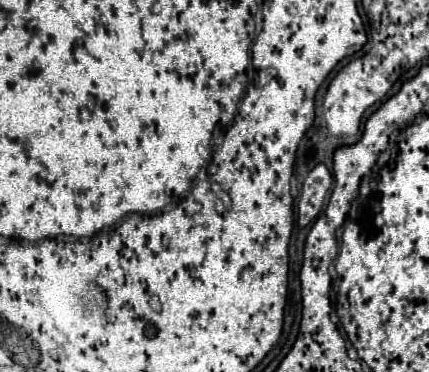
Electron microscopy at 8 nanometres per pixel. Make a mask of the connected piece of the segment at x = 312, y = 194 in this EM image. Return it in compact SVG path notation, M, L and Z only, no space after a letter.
M324 165L314 167L304 179L298 199L298 227L308 227L324 207L324 199L332 189L332 175Z

